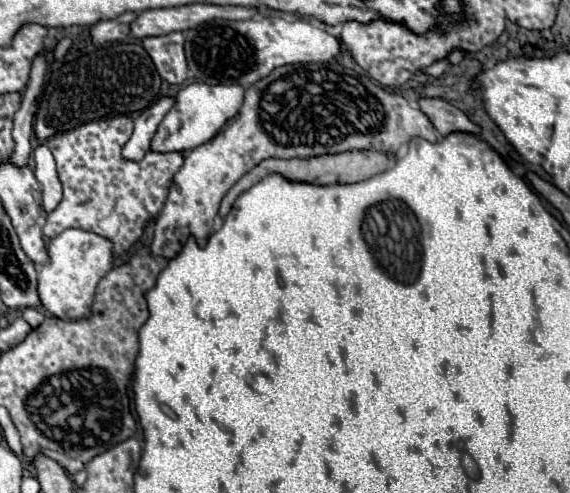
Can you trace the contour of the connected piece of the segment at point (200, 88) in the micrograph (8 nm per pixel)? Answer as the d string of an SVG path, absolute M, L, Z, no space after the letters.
M193 82L193 84L185 86L175 96L173 108L167 112L167 116L159 124L159 128L151 140L151 150L163 152L163 154L189 152L189 150L209 142L219 132L219 128L237 114L239 106L241 106L241 96L243 96L243 86L237 86L237 84L211 86L211 84Z

